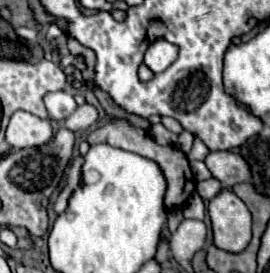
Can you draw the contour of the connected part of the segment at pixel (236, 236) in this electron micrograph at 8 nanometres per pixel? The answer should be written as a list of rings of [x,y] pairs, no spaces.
[[[222,188],[208,204],[214,230],[214,244],[228,252],[240,252],[252,238],[252,218],[246,204],[230,190]]]

